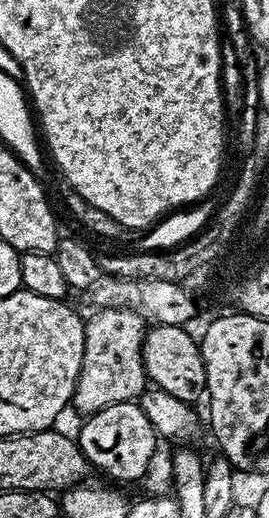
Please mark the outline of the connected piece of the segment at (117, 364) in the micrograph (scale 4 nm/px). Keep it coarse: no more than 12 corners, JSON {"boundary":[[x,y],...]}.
{"boundary":[[105,306],[84,324],[80,416],[146,389],[146,319]]}

